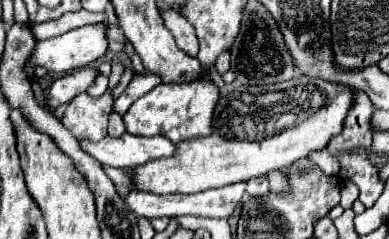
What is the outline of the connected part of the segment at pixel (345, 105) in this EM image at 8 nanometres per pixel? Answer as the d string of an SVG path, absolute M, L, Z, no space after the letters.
M300 76L268 86L240 86L218 100L210 136L184 140L176 144L174 156L134 168L132 188L154 194L192 194L288 168L312 152L324 150L342 132L352 106L354 88L322 78Z

